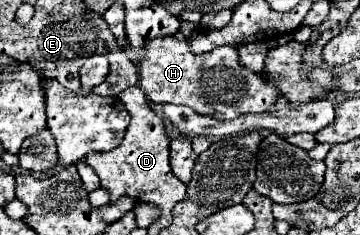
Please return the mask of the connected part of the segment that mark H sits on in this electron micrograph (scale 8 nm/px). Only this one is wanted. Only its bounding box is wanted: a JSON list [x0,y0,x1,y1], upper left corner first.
[138,37,280,119]

